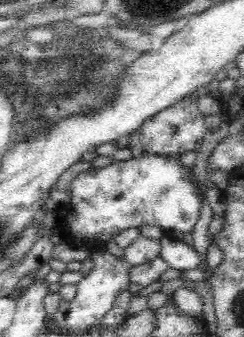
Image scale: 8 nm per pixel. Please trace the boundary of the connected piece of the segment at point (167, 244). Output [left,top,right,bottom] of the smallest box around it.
[160,233,201,272]

